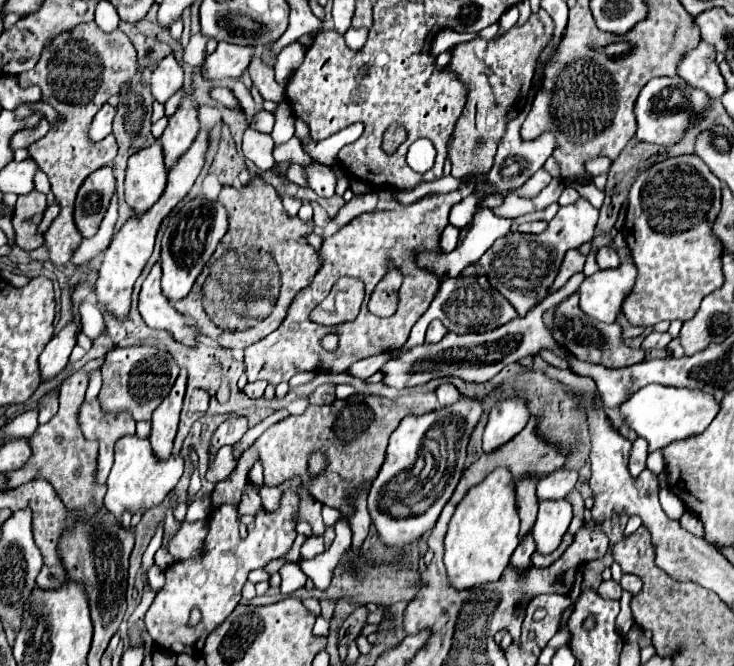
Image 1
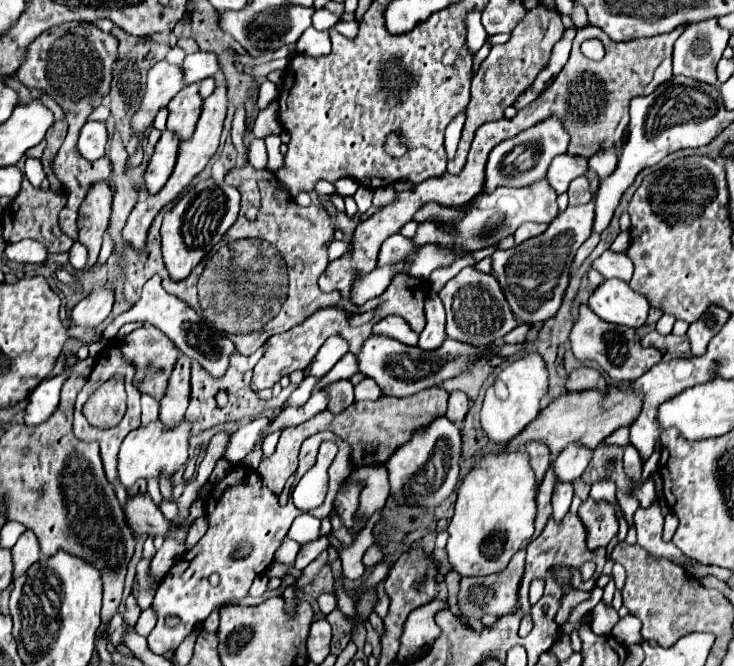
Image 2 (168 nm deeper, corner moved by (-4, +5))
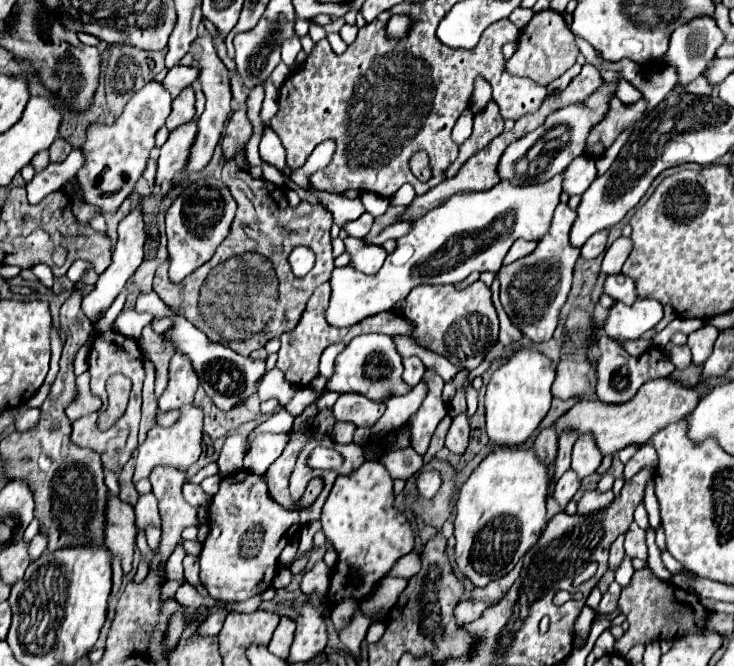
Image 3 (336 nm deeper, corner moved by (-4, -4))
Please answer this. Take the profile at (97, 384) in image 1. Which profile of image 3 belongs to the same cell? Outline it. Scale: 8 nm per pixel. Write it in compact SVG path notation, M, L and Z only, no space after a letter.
M30 408L26 412L16 412L14 414L14 424L16 424L16 430L18 432L26 432L26 430L32 430L40 420L40 410L38 408Z

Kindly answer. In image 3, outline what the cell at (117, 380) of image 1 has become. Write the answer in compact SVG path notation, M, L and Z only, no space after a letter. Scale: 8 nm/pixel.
M150 324L142 330L142 346L144 346L146 358L158 368L156 398L160 398L168 384L168 364L170 364L170 358L174 356L174 346L170 346L162 334L156 334Z

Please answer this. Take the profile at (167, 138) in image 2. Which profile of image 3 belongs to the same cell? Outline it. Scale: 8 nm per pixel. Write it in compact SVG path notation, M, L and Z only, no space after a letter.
M196 118L184 126L178 126L176 130L170 132L170 138L166 144L160 148L160 158L158 158L158 172L156 172L156 184L166 184L170 182L176 172L180 172L188 158L190 158L190 148L196 138Z

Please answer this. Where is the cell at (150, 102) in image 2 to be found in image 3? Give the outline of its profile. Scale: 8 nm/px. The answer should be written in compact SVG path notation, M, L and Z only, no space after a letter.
M148 82L138 90L122 110L122 114L108 126L108 122L92 122L86 128L86 142L82 144L84 166L76 174L82 200L98 206L104 214L116 214L122 202L134 192L138 178L144 174L150 150L154 148L154 136L164 126L170 114L170 92L158 82Z

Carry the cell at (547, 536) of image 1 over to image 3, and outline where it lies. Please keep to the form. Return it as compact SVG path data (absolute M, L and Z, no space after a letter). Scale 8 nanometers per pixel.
M568 470L560 476L560 480L556 482L556 490L554 490L554 500L564 508L572 496L576 494L576 490L580 488L580 480L576 478L574 470Z

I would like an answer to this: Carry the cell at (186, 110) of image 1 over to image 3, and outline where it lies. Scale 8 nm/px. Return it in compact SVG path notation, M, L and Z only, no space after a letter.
M188 86L188 90L180 92L178 98L174 98L172 102L172 112L166 120L166 128L174 130L180 124L186 124L194 118L194 90L192 86Z

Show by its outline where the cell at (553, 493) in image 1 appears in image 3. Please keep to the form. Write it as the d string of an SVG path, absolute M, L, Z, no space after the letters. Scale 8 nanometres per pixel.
M592 434L578 436L578 440L574 444L574 452L572 452L572 470L576 470L578 478L594 474L602 462L602 458L604 456L600 454Z

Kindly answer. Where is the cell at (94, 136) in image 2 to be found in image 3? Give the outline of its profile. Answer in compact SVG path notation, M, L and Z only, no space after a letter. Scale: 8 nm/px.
M72 150L62 164L58 164L58 166L56 164L48 164L42 172L36 172L34 178L26 184L28 202L30 204L38 204L50 192L60 190L68 180L72 180L76 176L76 172L82 168L82 164L84 164L82 152L80 150Z

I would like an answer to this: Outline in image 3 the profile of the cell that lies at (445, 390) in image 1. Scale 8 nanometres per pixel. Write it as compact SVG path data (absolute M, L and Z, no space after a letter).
M460 414L452 420L452 426L448 430L446 436L446 448L458 456L462 456L468 448L468 434L470 434L470 426L468 426L468 418L466 414Z

